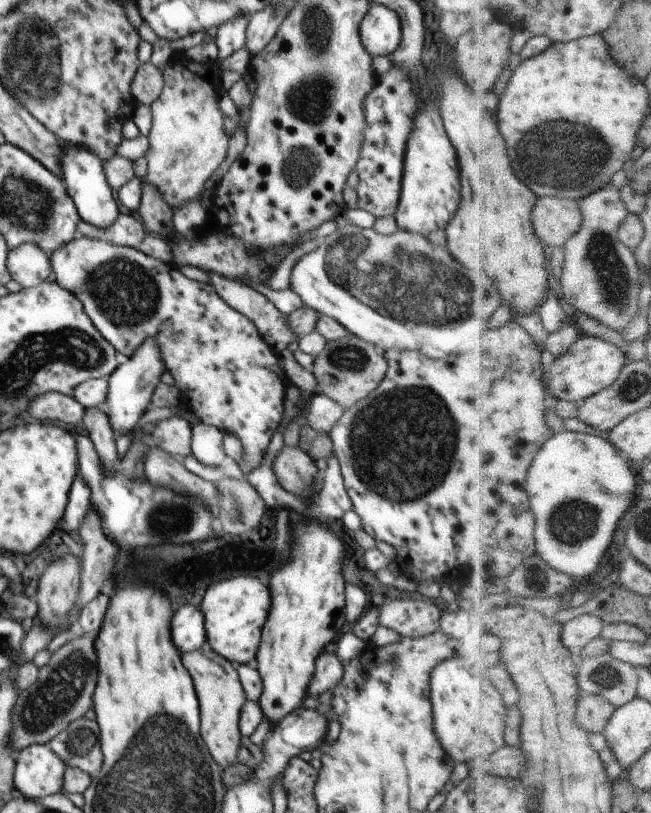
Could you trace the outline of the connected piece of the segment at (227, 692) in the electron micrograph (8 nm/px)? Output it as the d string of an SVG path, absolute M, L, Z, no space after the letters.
M208 642L196 651L182 653L181 658L184 668L193 678L199 700L200 736L212 758L226 770L228 766L238 763L242 735L239 730L240 711L247 701L238 672L233 663L214 652Z

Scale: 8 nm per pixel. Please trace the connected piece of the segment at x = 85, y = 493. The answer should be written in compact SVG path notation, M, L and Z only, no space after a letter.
M76 476L74 484L68 492L68 504L63 516L67 533L78 532L84 518L86 518L86 512L91 506L91 498L92 492L90 492L88 484L84 482L84 478Z

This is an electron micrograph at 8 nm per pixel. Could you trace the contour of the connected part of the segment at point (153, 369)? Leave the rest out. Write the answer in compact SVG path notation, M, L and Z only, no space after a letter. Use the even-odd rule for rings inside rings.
M152 338L146 339L127 362L118 365L118 368L107 378L108 396L106 396L104 404L113 432L130 433L138 424L138 420L150 408L152 394L154 394L156 386L161 383L160 378L165 371L164 360Z

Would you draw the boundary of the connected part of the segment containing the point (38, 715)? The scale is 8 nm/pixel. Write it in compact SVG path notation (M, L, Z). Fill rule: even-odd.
M84 634L64 644L62 648L53 652L49 662L40 668L38 680L30 688L19 691L16 704L12 708L12 734L10 734L10 744L16 754L32 744L48 744L68 724L82 718L88 712L88 708L92 708L92 692L98 678L94 640L93 634Z

